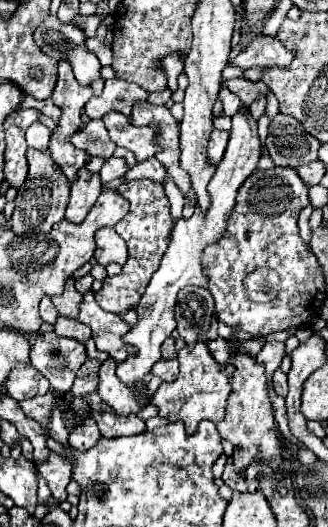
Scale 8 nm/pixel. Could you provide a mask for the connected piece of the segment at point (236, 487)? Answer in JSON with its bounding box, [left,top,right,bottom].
[222,458,248,492]

